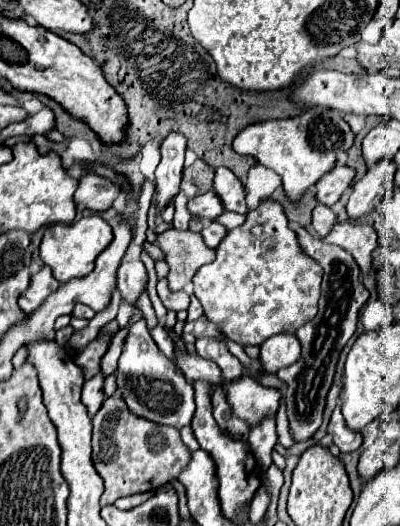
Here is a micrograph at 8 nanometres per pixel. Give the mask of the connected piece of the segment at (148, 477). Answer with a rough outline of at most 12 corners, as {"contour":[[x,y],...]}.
{"contour":[[121,395],[93,417],[101,505],[179,479],[179,429],[149,423]]}

